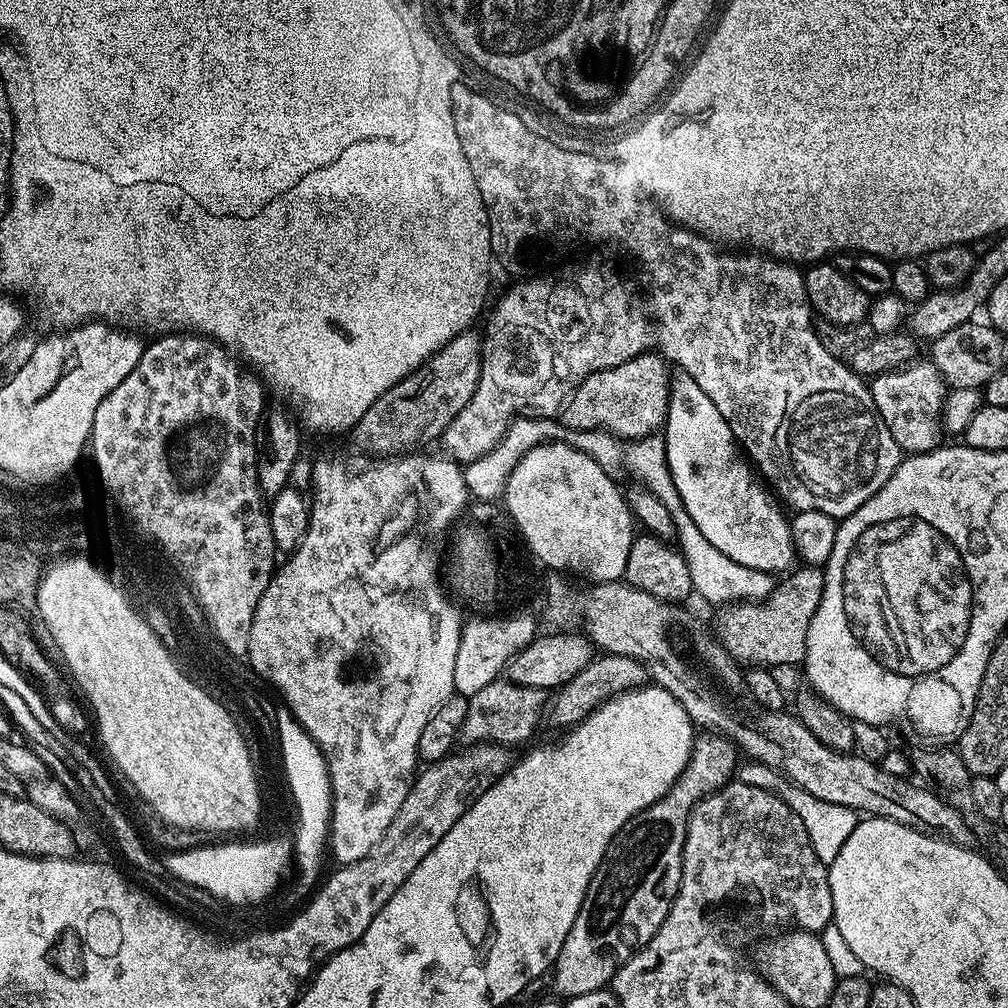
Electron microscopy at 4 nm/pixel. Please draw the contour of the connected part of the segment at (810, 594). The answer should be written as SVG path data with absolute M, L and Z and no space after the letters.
M800 566L789 571L763 599L755 602L731 602L723 605L716 616L715 635L719 643L744 666L767 666L776 670L779 664L799 665L804 659L806 634L810 618L824 589L824 570L820 566Z

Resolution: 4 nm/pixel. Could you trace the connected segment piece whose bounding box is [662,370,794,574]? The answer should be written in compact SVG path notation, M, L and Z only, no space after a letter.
M679 370L671 373L668 382L668 419L664 421L662 435L666 462L674 486L682 498L682 504L686 506L686 512L690 518L694 518L694 526L702 530L706 542L710 542L710 546L718 546L722 554L744 566L769 574L787 573L794 561L789 517L780 513L781 505L774 499L773 493L757 479L753 465L738 451L736 437L732 435L726 418L722 418L718 406L706 398L706 390L702 390L702 386L698 386L690 374Z

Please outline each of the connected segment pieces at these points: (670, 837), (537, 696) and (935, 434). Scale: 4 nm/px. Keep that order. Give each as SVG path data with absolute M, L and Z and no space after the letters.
M708 730L700 735L693 739L692 753L679 778L660 800L655 800L648 808L643 808L622 825L610 842L602 862L596 868L596 873L590 878L584 895L584 906L578 910L574 926L570 926L570 934L566 934L566 942L562 942L562 950L551 973L552 988L557 992L553 993L557 997L571 998L601 991L619 972L620 965L627 962L641 948L645 948L650 938L654 938L658 926L662 926L672 905L672 899L680 889L688 815L698 801L729 783L733 779L732 771L736 768L738 752L733 741L715 730Z
M497 678L490 682L490 686L482 686L478 694L468 697L462 736L468 742L493 742L513 746L512 744L531 738L536 723L542 720L545 712L545 689L516 684L507 678Z
M913 362L895 372L883 372L871 381L874 406L886 422L894 442L904 454L932 452L941 447L944 431L944 399L949 385L936 365Z

